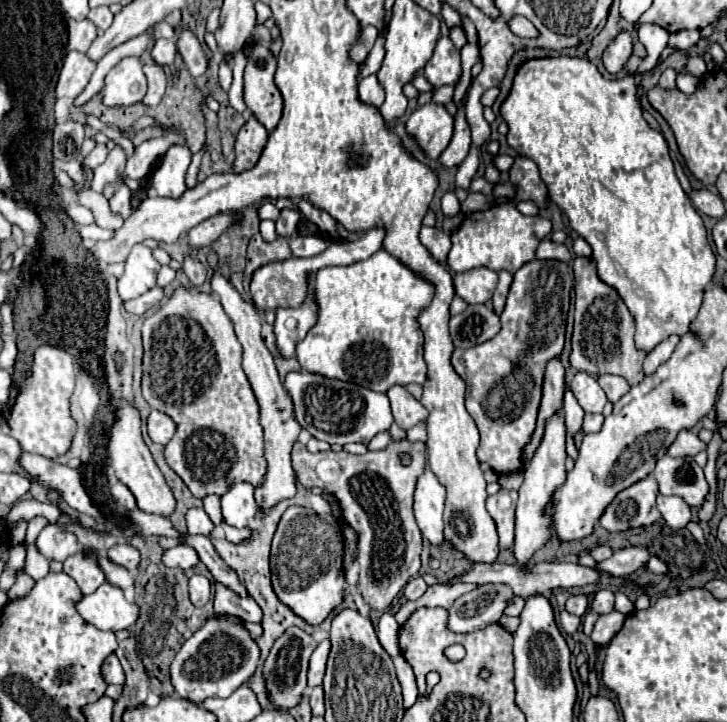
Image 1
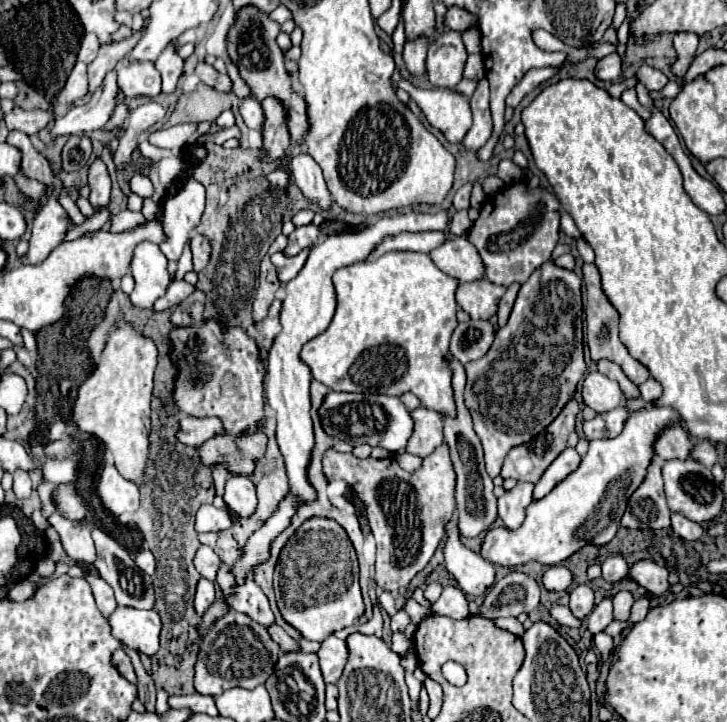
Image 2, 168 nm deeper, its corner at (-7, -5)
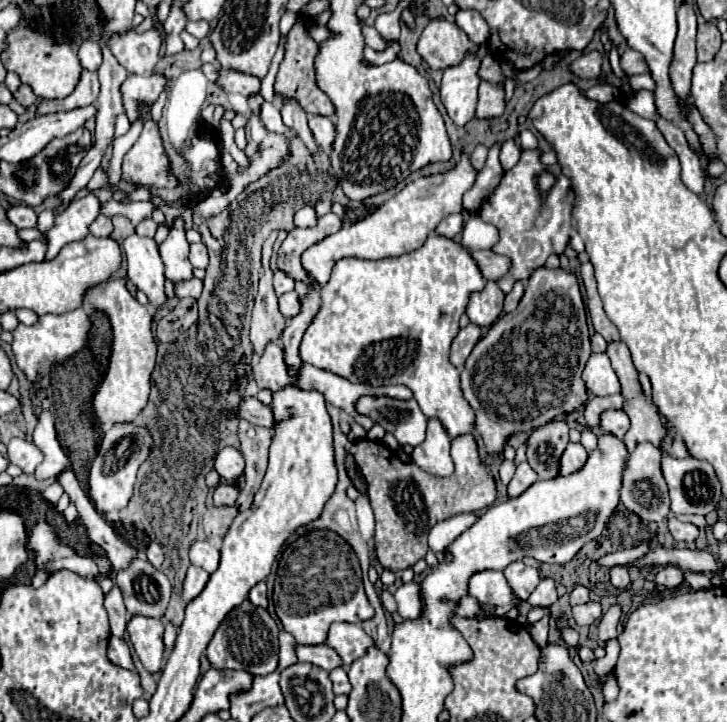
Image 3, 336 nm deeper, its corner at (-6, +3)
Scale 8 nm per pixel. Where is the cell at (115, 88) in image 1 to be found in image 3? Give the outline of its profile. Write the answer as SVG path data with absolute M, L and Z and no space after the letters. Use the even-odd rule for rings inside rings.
M129 28L123 36L107 36L105 44L129 74L151 74L159 60L163 36L157 28L147 32Z

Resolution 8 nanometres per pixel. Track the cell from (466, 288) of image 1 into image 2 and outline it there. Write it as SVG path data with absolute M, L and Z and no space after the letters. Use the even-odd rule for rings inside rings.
M480 278L474 282L462 282L456 290L456 302L462 310L470 314L470 318L488 320L496 314L498 302L504 292L506 292L504 286Z

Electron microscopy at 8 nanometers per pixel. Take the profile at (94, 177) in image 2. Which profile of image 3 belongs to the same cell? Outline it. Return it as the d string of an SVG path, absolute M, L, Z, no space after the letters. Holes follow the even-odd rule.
M87 194L85 198L71 202L63 212L59 212L53 228L47 232L49 246L45 262L53 260L65 244L83 240L89 234L91 222L99 216L99 208L99 200L93 194Z

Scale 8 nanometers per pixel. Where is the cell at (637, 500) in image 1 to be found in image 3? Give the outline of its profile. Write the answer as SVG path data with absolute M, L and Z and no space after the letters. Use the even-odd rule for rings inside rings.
M637 444L627 460L627 468L623 472L623 488L621 488L621 502L627 510L635 512L641 520L659 522L669 514L669 494L667 484L661 474L661 450L653 444Z

